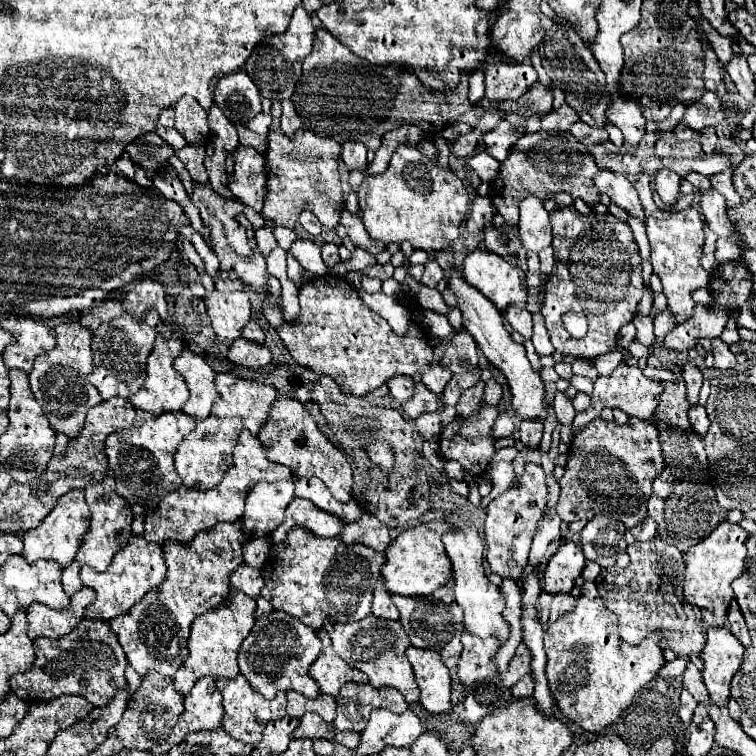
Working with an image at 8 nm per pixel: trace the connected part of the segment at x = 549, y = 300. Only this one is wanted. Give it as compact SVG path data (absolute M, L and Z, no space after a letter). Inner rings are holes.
M556 207L550 211L552 223L552 247L554 247L554 271L546 281L542 317L552 345L562 355L574 355L582 359L596 359L612 351L622 325L630 323L636 315L636 305L642 297L642 257L638 253L636 239L628 229L622 231L622 221L610 213L582 215L570 207ZM564 313L584 313L590 329L586 337L574 339L564 331Z

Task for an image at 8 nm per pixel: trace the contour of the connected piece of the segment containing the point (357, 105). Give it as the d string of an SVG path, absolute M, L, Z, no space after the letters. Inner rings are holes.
M324 27L316 29L314 37L314 49L304 59L302 77L296 85L296 91L292 95L292 101L298 109L298 115L304 121L304 129L310 129L312 133L318 133L318 137L334 137L334 141L362 141L370 151L376 151L380 147L380 137L388 129L396 129L398 125L412 123L422 127L424 133L440 133L446 125L456 121L462 113L472 109L472 103L468 99L468 75L462 73L460 83L450 91L432 91L426 89L424 83L408 71L406 65L374 65L358 55L354 55L346 45L342 45L330 31Z

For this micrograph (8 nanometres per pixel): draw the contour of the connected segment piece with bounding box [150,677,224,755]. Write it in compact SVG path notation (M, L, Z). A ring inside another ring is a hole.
M200 677L190 691L190 695L184 695L184 713L174 725L170 737L158 745L154 745L150 751L154 755L168 753L176 743L184 741L184 737L192 731L200 729L216 729L222 721L222 697L216 689L216 683L212 677Z

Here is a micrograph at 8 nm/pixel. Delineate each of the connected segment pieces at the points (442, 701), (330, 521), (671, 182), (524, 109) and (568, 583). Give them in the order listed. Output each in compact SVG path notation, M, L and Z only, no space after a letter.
M410 647L406 657L412 663L416 683L420 687L420 703L430 713L444 713L450 709L450 673L438 653Z
M294 499L288 505L286 521L278 529L274 529L274 533L270 533L270 541L280 543L286 537L288 529L294 525L306 527L320 537L336 537L338 533L342 533L346 523L338 521L338 517L330 517L330 513L322 513L322 509L312 505L312 501Z
M660 169L656 173L656 187L654 189L660 195L660 199L664 201L664 205L672 205L680 195L680 177L670 169Z
M536 83L514 103L512 101L502 101L500 109L504 113L520 113L520 115L526 115L526 117L530 117L534 113L546 115L548 111L552 111L552 99L554 99L552 87Z
M564 541L544 569L544 591L572 591L574 579L582 573L586 557L574 541Z

